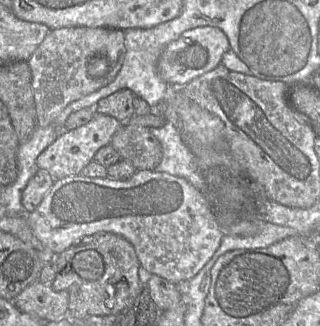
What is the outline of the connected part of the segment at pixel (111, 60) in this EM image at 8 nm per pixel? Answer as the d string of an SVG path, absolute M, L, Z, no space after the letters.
M64 27L51 29L26 61L32 74L36 127L50 125L71 102L110 84L122 68L124 31L113 28Z

